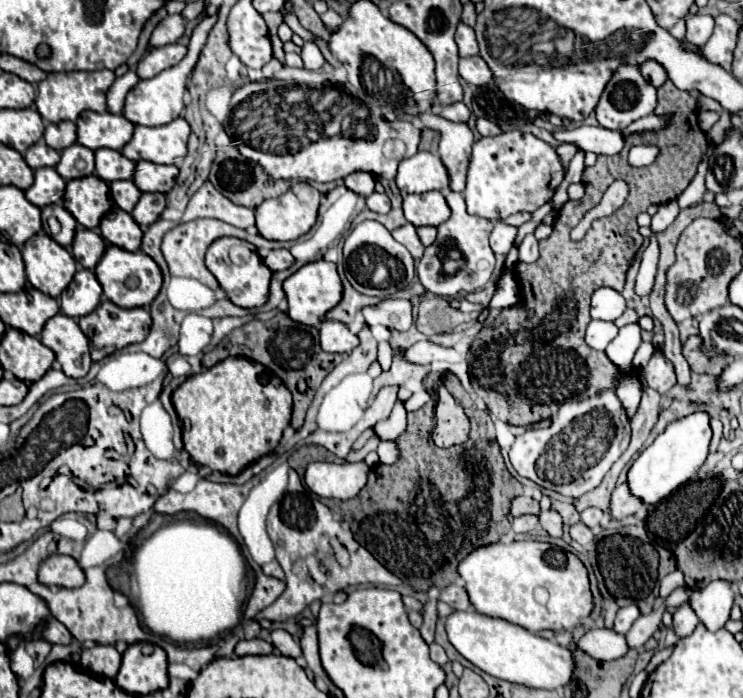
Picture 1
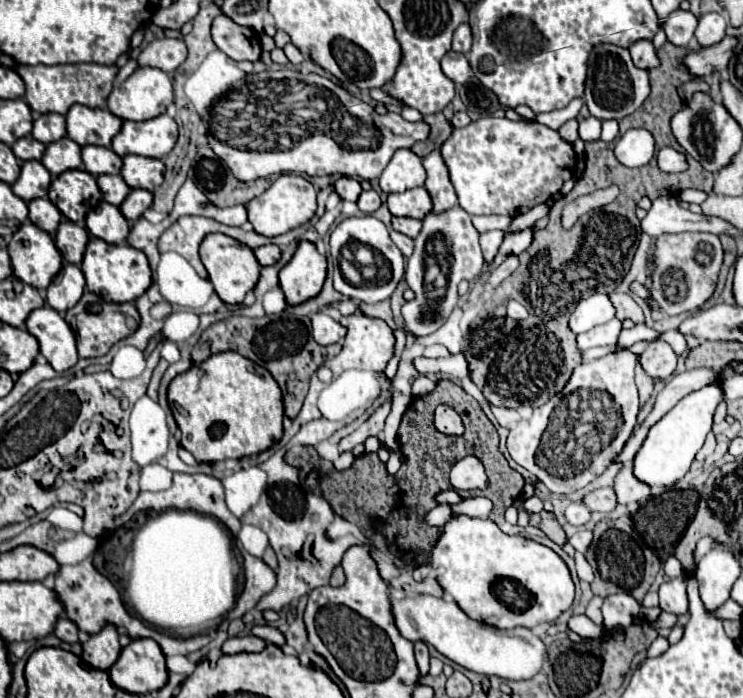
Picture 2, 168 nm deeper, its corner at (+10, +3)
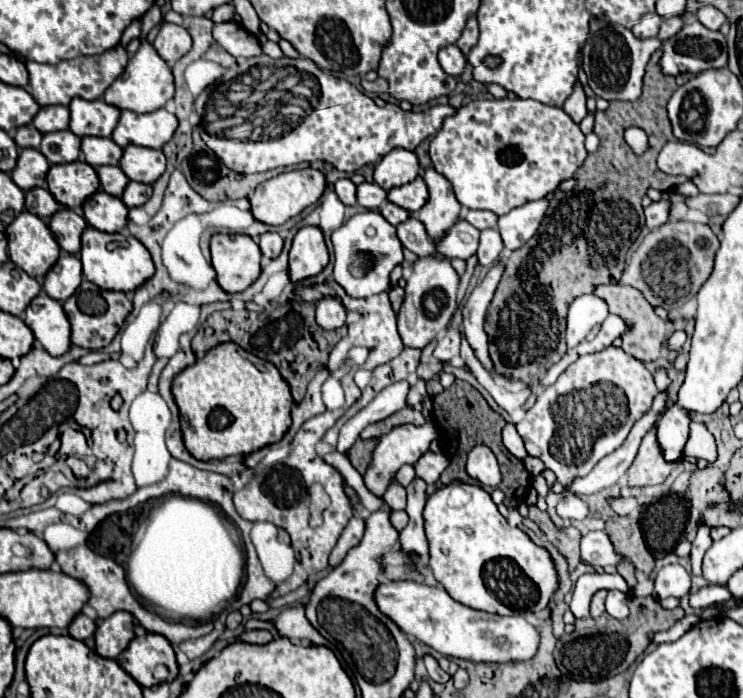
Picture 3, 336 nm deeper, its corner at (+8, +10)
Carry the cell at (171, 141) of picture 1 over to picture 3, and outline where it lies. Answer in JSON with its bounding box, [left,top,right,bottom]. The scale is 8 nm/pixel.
[112,108,178,150]

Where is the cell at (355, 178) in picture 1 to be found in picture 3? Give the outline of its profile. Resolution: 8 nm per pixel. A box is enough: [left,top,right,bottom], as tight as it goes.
[334,178,356,204]

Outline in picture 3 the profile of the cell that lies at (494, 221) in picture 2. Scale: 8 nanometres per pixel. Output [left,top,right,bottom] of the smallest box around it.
[464,210,498,230]

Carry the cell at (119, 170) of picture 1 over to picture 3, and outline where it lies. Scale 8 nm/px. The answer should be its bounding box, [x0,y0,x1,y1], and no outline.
[82,138,122,168]

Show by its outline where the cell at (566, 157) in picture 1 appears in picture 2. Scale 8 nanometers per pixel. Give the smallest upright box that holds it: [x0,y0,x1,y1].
[558,119,578,143]

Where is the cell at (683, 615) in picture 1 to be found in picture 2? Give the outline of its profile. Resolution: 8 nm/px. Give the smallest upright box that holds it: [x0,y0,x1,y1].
[658,577,688,615]

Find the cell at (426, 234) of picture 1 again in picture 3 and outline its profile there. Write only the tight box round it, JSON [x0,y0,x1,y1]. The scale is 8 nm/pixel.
[380,200,410,226]

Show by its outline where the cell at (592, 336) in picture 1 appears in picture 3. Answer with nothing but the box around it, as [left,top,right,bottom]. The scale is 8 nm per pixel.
[582,314,626,352]

